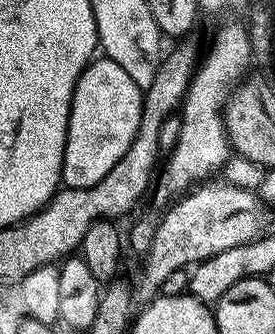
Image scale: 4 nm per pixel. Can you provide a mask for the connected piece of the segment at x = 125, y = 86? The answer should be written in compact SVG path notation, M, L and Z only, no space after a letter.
M112 58L92 59L79 75L71 97L66 148L62 156L62 183L85 189L97 185L121 160L135 138L143 110L144 93Z

